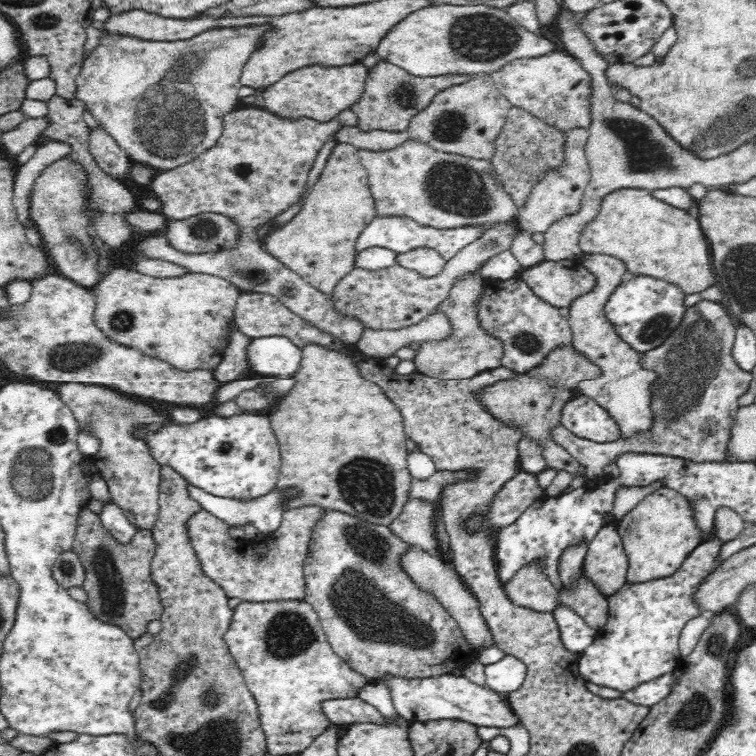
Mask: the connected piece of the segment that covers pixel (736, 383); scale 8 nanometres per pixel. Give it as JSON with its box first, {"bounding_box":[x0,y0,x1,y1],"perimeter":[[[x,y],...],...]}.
{"bounding_box":[548,302,752,478],"perimeter":[[[698,302],[696,306],[686,310],[686,318],[682,320],[680,328],[658,348],[650,350],[648,356],[642,360],[642,366],[648,370],[658,372],[660,380],[656,382],[656,396],[652,398],[652,412],[654,412],[654,428],[646,434],[636,434],[634,438],[622,440],[618,438],[616,442],[608,442],[608,444],[598,444],[598,442],[590,442],[590,440],[582,440],[578,436],[574,436],[568,428],[564,426],[552,426],[548,430],[548,436],[554,444],[562,446],[564,452],[568,452],[578,464],[582,464],[582,468],[586,468],[586,476],[588,478],[598,478],[606,474],[606,466],[616,462],[618,456],[622,456],[624,452],[634,452],[634,454],[662,454],[662,456],[674,456],[674,458],[682,458],[688,462],[696,462],[696,464],[704,464],[704,462],[734,462],[732,454],[730,454],[730,438],[732,438],[732,416],[736,414],[736,410],[740,408],[740,396],[748,390],[748,384],[752,380],[752,372],[742,370],[734,356],[732,356],[732,348],[734,348],[734,340],[736,340],[736,320],[730,316],[730,312],[722,306],[722,304],[714,304],[714,302]]]}

